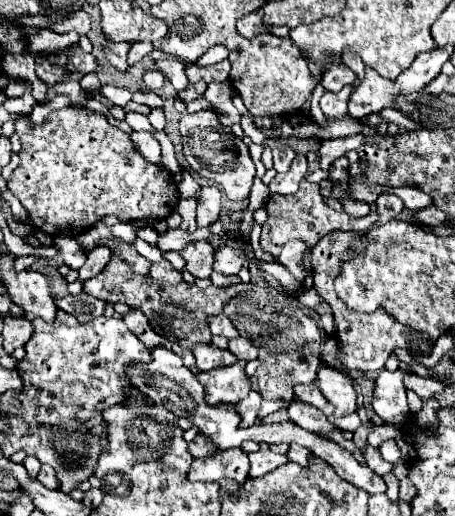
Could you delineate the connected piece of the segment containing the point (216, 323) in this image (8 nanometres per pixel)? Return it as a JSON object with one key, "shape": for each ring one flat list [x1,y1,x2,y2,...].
{"shape":[[223,314,217,316,209,316,207,318,207,324,209,326,210,320,210,330,213,335,222,335,226,338,233,339,238,337,238,331,232,324,231,320,224,316]]}

